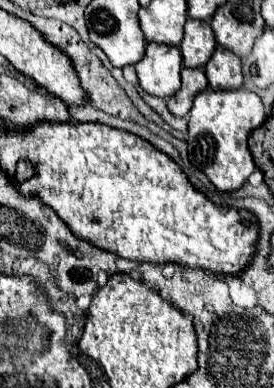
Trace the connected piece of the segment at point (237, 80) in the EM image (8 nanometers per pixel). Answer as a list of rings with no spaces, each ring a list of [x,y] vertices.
[[[217,46],[211,60],[205,66],[209,86],[213,90],[233,90],[243,86],[241,60],[223,46]]]

